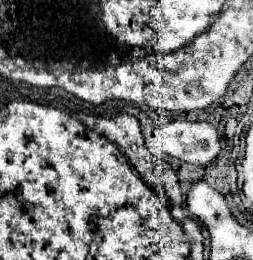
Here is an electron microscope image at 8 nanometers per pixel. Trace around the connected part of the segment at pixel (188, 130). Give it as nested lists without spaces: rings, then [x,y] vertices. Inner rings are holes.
[[[172,120],[160,130],[164,152],[182,162],[204,166],[220,152],[218,132],[210,122]]]

